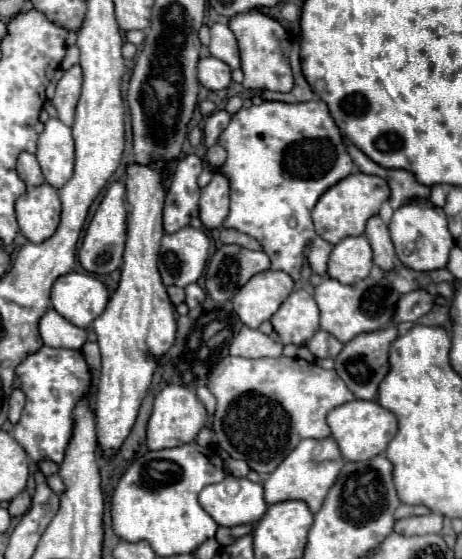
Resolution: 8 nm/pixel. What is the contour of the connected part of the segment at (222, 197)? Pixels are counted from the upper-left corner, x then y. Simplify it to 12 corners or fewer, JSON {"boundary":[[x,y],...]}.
{"boundary":[[216,173],[202,189],[200,219],[206,229],[222,227],[230,183]]}

